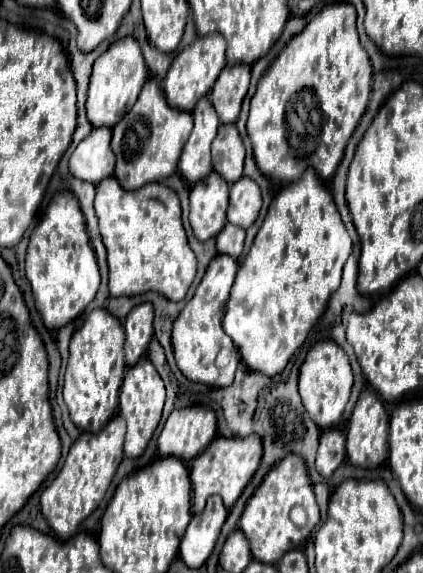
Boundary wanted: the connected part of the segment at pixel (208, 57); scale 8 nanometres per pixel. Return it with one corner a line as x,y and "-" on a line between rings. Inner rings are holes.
219,32
207,34
207,36
199,36
197,40
193,40
187,48
183,48
179,52
179,56
173,60
165,80
163,80
163,90
167,96
169,106
175,106
179,110
193,110
195,102
209,94
219,72
225,66
225,38

